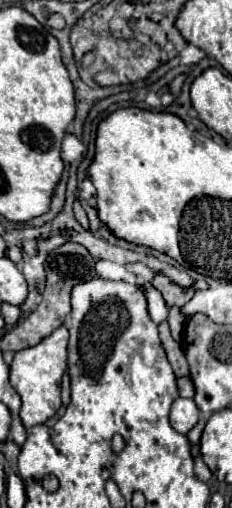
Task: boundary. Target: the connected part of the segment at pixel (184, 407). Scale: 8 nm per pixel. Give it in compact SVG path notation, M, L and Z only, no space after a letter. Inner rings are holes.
M177 398L171 406L169 420L179 434L187 434L199 420L199 408L191 398Z

